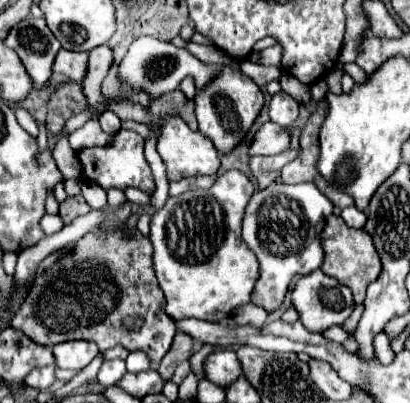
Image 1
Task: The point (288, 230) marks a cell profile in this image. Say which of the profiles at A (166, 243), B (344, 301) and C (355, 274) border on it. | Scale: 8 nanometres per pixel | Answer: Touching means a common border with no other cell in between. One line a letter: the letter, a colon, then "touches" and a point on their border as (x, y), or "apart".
A: touches (250, 247)
B: touches (304, 274)
C: touches (323, 250)

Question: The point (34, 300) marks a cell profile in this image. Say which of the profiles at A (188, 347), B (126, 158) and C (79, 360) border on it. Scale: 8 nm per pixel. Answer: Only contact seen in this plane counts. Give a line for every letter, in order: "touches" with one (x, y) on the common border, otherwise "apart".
A: touches (167, 351)
B: apart
C: touches (80, 339)

